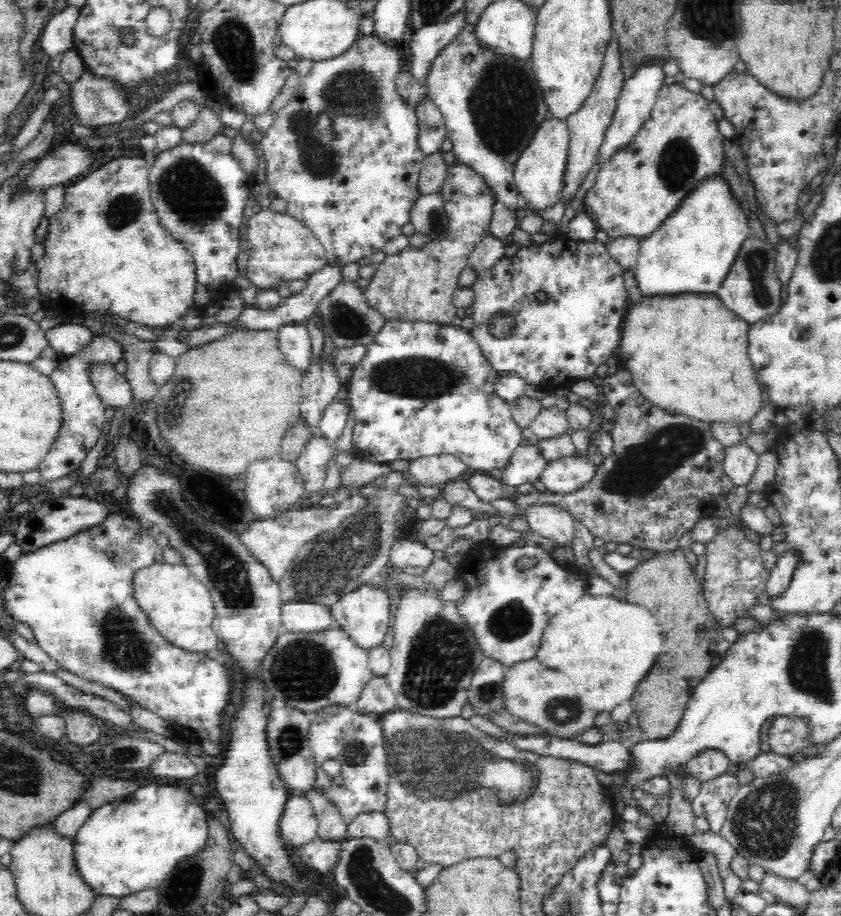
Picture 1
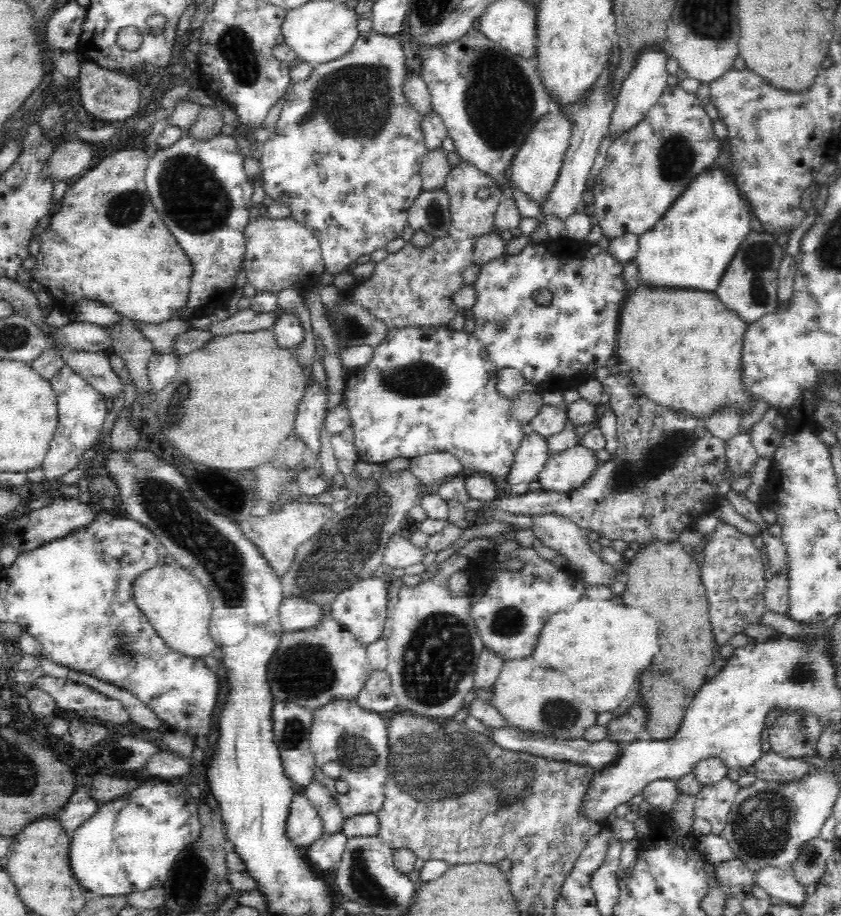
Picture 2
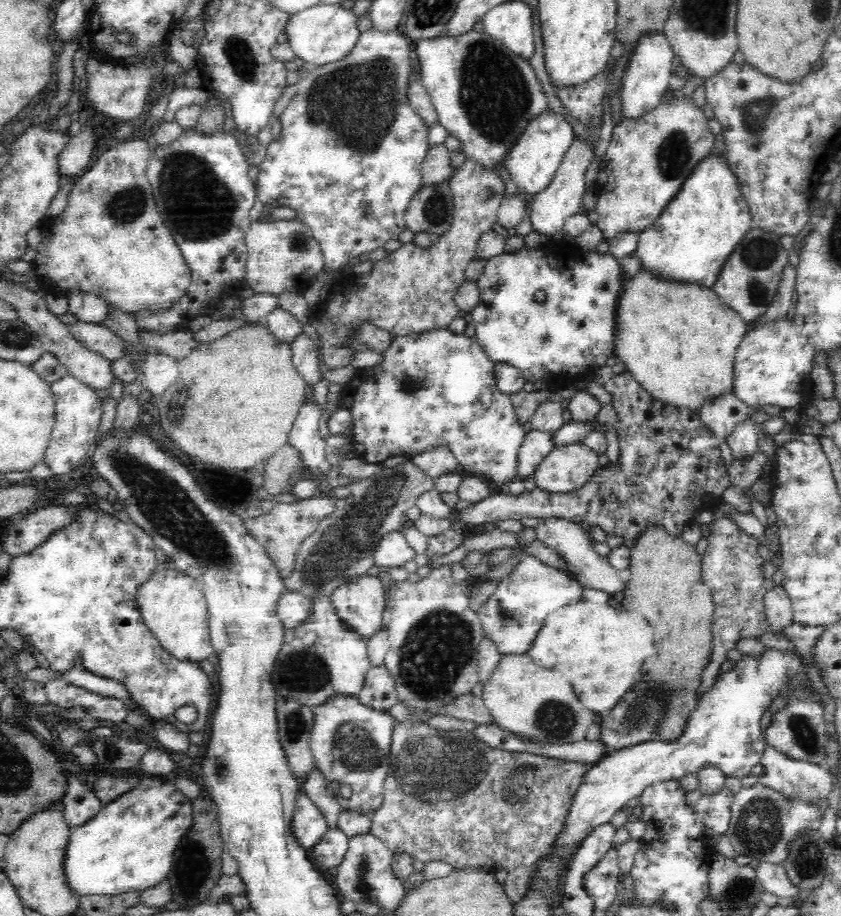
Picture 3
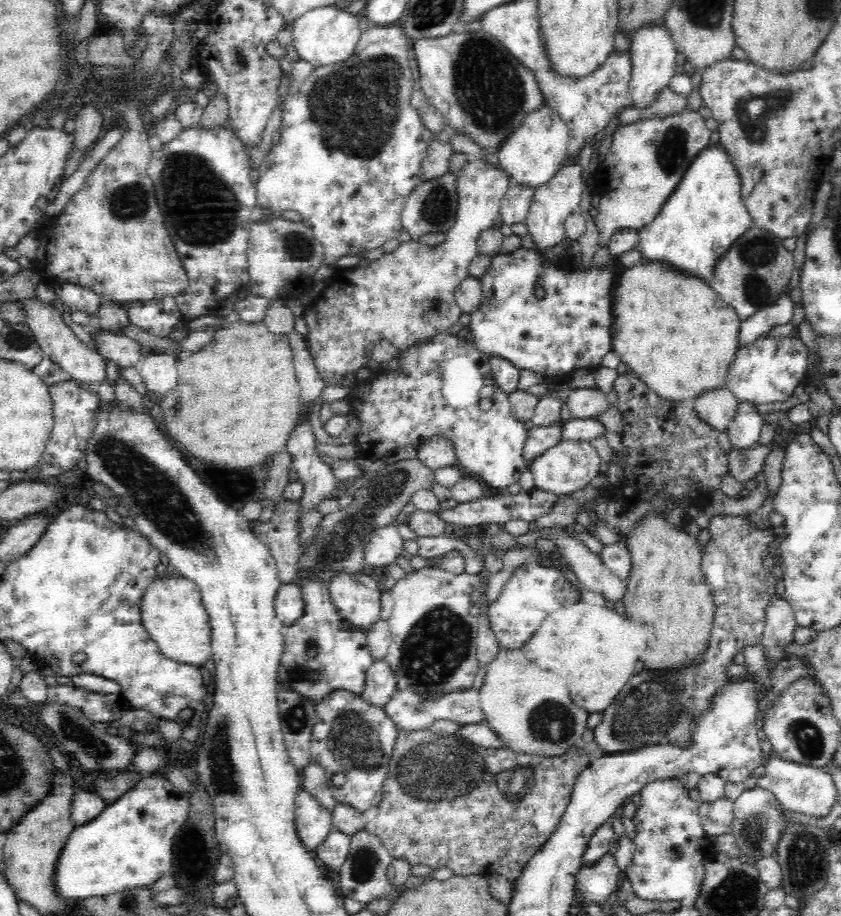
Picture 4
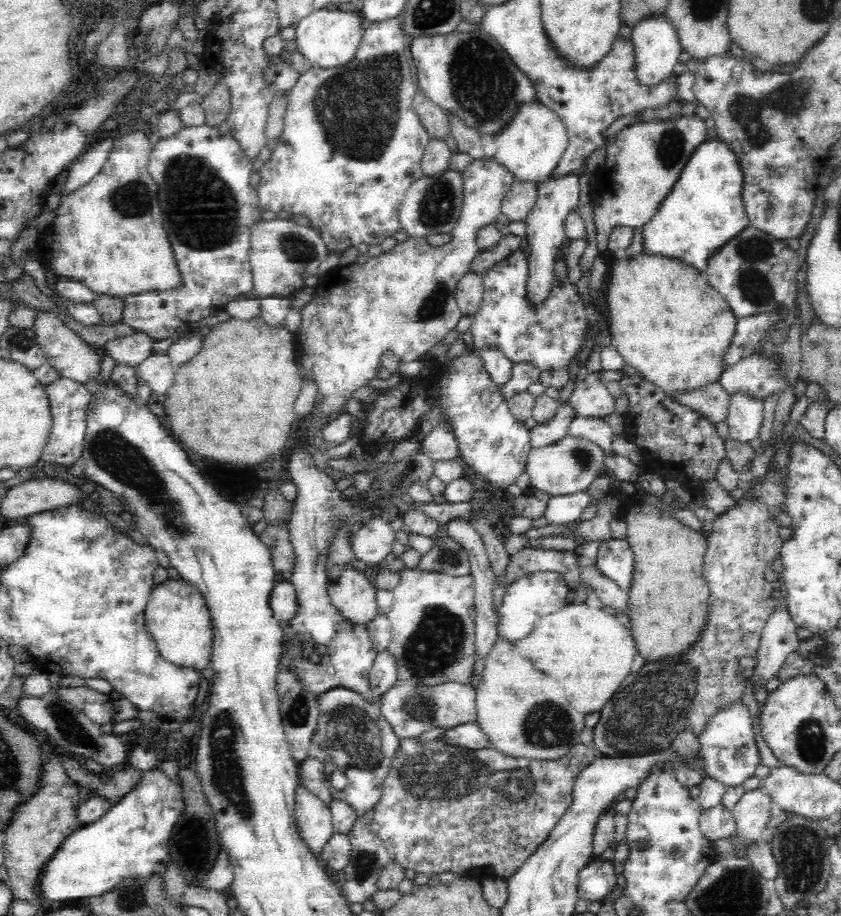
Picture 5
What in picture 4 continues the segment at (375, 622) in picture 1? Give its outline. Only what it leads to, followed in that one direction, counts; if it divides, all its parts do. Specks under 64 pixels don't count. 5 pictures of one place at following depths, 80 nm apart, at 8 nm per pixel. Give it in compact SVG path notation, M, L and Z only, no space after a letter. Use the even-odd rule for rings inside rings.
M364 573L332 574L329 585L329 595L338 615L364 631L380 617L380 594L376 580Z

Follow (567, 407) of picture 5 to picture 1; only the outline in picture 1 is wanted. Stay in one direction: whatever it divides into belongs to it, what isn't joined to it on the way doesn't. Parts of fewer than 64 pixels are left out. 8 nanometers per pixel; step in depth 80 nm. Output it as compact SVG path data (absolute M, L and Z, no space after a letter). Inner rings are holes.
M533 439L523 440L512 453L502 471L502 481L506 486L516 487L522 484L538 482L547 463L540 457Z

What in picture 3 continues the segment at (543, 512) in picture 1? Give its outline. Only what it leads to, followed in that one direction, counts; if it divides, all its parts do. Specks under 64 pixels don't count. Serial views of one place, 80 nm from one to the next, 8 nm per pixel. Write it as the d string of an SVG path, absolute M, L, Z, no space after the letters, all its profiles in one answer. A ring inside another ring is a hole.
M548 517L545 518L542 524L535 527L535 532L540 542L544 542L554 553L558 552L558 555L567 563L568 572L572 574L574 579L581 582L585 589L602 590L610 594L610 596L624 590L625 582L618 577L618 569L614 568L607 558L596 553L588 534L579 524L563 518Z

